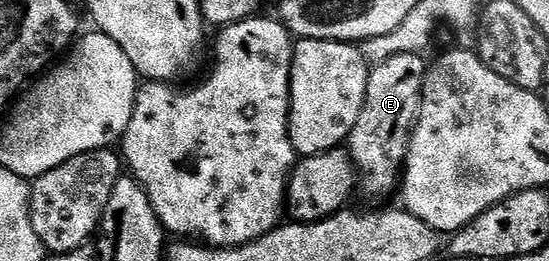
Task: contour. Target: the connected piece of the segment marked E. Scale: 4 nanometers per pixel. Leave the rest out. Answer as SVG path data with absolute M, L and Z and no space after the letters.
M420 52L391 55L370 68L363 111L359 111L359 119L350 131L347 142L349 159L359 174L360 192L365 192L369 197L389 197L398 192L409 134L413 132L413 124L417 122L417 113L421 109L421 83L427 72L427 61L423 58Z

